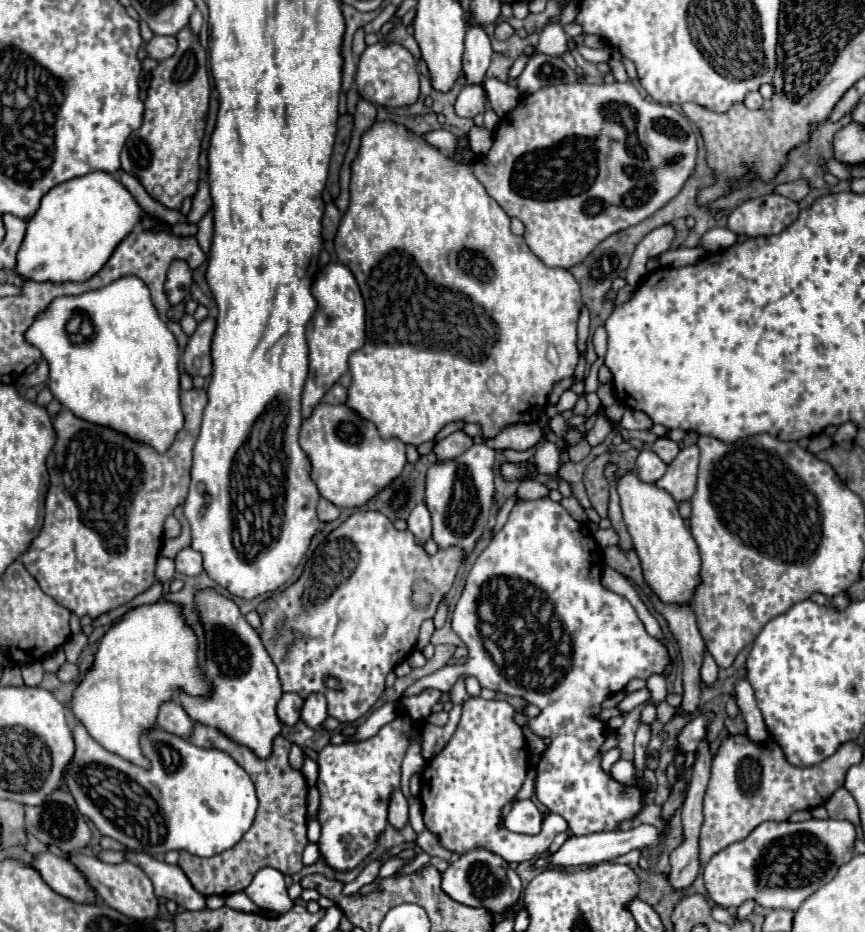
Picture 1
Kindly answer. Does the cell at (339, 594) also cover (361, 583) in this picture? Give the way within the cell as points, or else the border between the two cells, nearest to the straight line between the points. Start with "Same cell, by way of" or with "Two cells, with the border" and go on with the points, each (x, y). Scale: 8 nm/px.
Same cell, by way of (350, 588)

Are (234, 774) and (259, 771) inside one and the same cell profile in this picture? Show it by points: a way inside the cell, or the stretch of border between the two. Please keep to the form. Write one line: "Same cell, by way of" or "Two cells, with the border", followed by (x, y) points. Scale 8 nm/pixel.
Two cells, with the border (250, 828), (254, 822), (259, 805), (259, 799), (256, 795), (256, 788), (252, 778), (225, 751), (202, 749), (201, 747), (196, 747), (191, 742)

